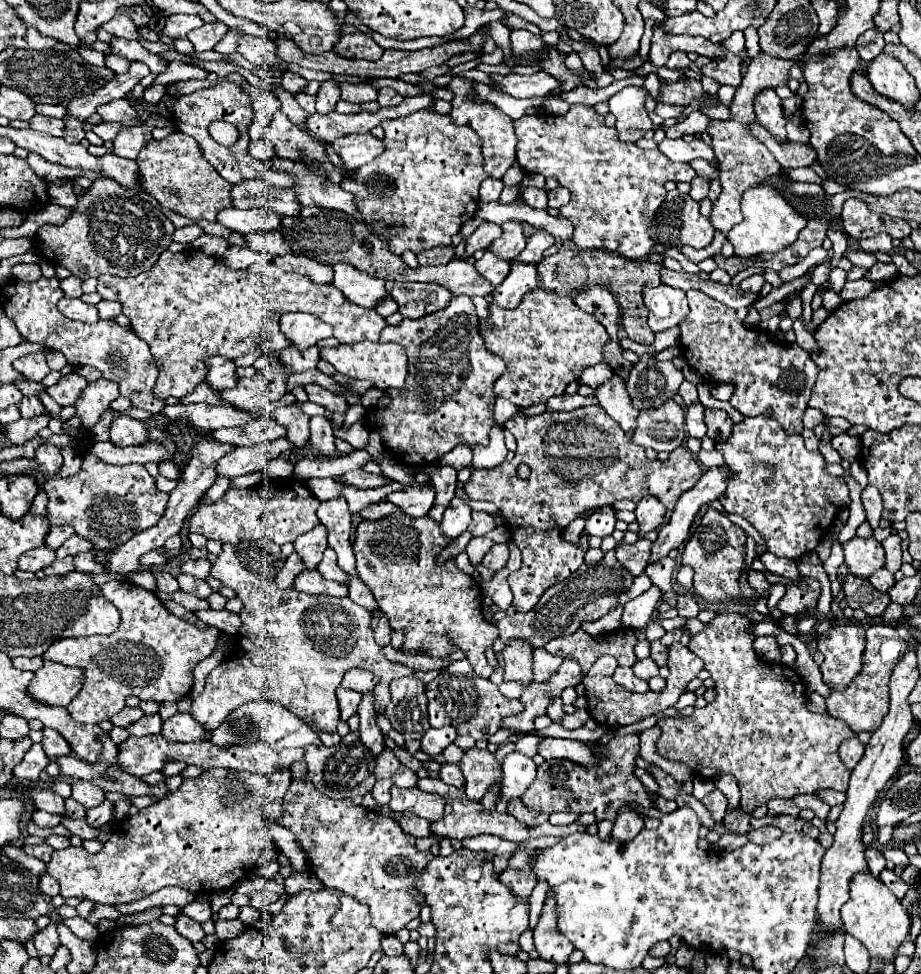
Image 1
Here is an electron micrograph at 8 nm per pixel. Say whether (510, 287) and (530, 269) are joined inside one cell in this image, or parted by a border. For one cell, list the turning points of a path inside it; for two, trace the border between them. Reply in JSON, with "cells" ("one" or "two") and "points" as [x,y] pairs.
{"cells":"one","points":[[520,277]]}

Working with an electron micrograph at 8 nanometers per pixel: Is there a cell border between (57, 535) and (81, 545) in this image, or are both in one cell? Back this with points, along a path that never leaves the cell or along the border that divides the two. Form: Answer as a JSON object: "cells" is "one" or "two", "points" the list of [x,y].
{"cells":"two","points":[[55,551],[59,546],[63,545],[63,542],[66,542],[76,533]]}

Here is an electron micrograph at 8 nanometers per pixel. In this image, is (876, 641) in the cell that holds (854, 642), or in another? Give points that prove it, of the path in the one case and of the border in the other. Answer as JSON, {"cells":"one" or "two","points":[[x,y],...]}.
{"cells":"two","points":[[829,684],[833,685],[834,689],[841,691],[853,681],[853,678],[860,674],[866,642],[866,630]]}

